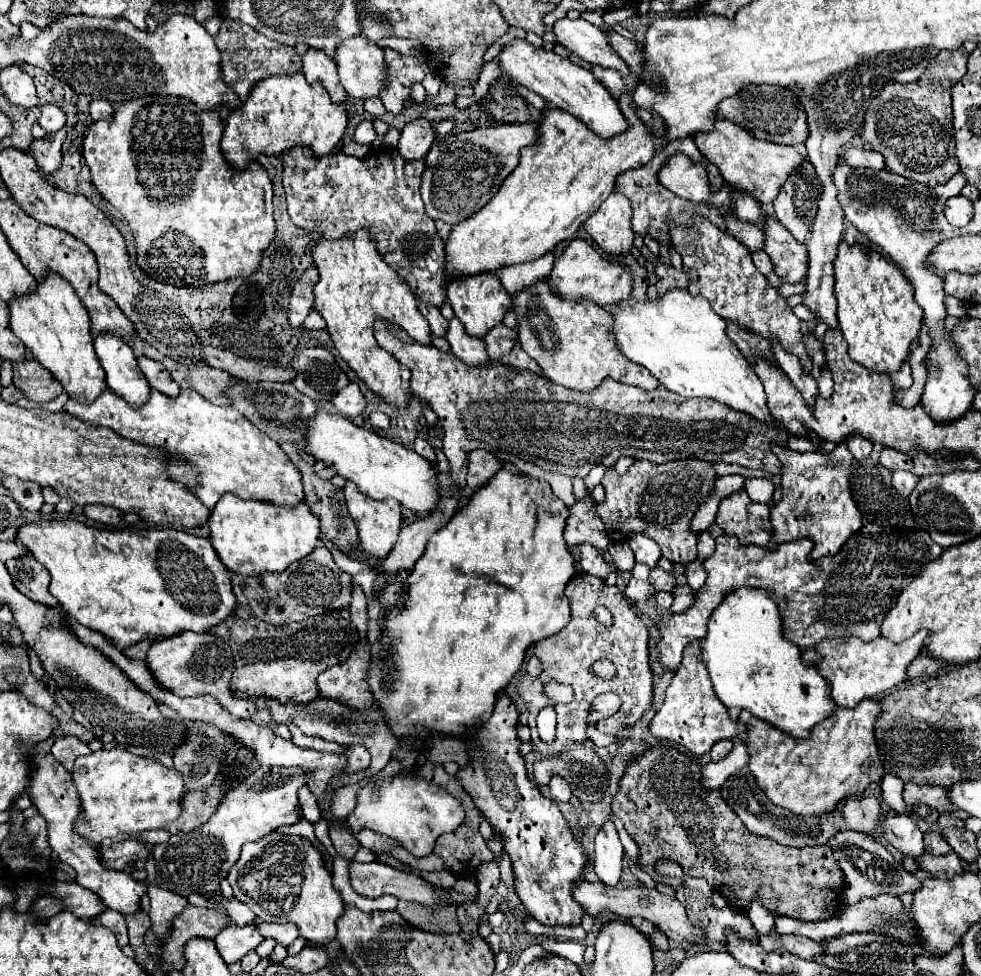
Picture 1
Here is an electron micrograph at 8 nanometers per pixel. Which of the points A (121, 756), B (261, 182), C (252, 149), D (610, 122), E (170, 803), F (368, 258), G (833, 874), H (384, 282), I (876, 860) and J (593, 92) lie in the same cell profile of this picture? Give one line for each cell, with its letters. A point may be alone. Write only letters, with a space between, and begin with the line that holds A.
A E
B
C
D J
F H
G
I

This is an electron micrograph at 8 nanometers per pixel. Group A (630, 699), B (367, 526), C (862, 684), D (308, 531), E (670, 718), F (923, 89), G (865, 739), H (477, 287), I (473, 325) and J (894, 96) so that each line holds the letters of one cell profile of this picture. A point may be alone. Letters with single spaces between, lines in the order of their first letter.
A
B
C
D
E
F J
G
H I

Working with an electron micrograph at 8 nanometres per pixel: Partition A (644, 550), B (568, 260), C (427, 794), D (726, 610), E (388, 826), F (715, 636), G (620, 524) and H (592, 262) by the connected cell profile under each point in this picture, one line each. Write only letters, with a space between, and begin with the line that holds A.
A
B H
C E
D F
G

